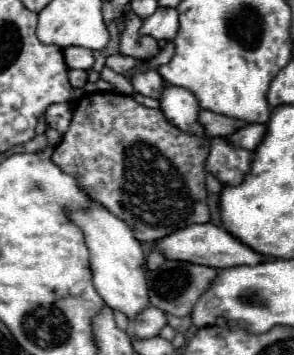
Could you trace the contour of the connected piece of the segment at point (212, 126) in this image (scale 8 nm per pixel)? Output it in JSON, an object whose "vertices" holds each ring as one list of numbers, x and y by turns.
{"vertices":[[200,111,198,123,204,127,204,133,208,137,228,137,230,133,234,133,236,129,246,125,244,121,238,121,238,119,232,119,226,115,218,115,212,111]]}

